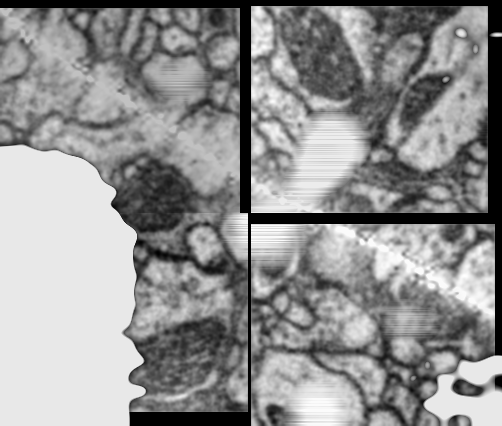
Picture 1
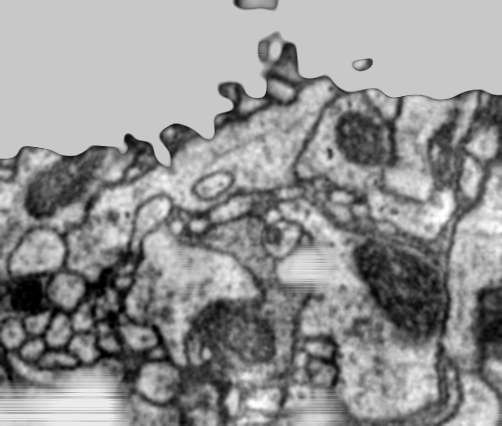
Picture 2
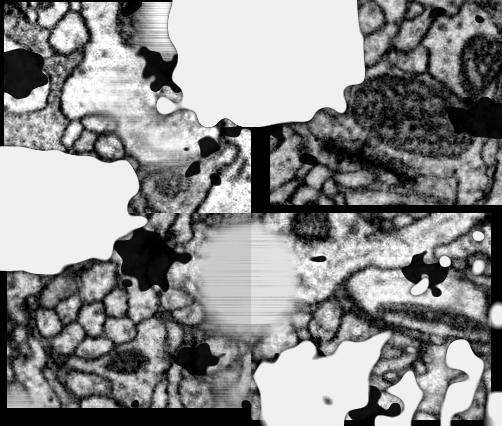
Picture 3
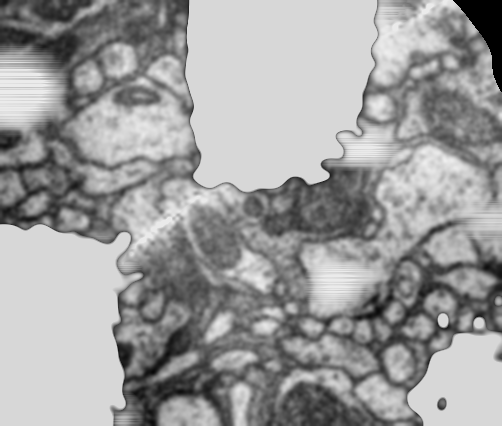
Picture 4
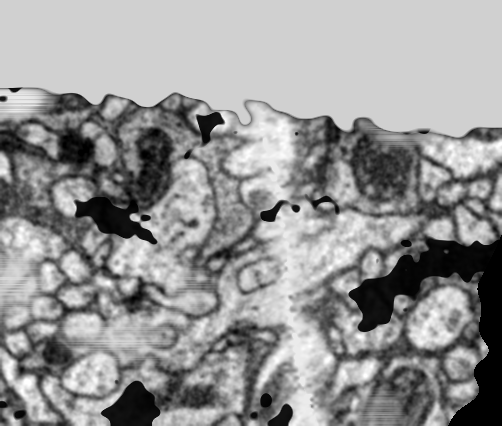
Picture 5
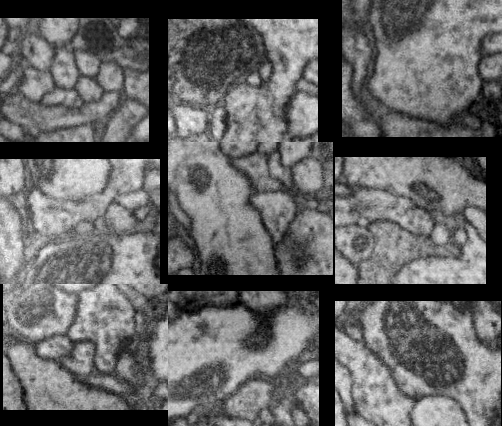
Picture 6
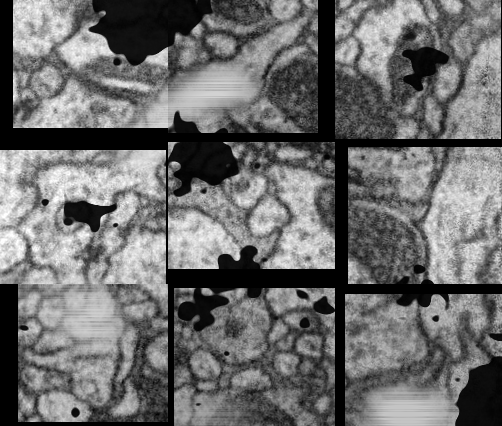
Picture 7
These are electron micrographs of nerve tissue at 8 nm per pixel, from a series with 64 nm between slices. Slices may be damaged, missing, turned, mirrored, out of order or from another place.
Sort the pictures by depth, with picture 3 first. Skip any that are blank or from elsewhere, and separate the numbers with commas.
3, 7, 5, 2, 6, 1, 4

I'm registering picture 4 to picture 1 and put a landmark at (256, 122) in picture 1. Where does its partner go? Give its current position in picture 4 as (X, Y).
(328, 325)

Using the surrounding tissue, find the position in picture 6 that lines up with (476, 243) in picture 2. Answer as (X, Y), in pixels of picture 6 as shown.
(0, 231)

